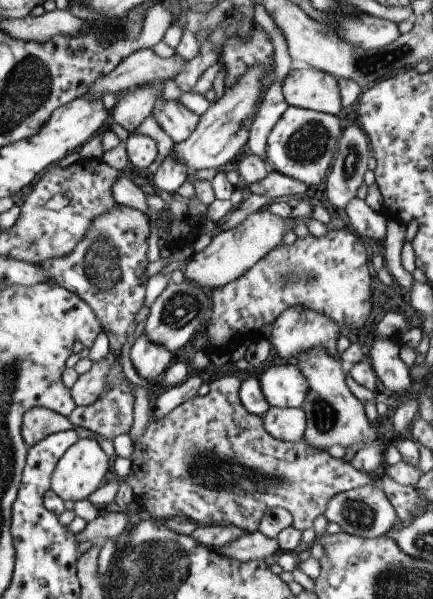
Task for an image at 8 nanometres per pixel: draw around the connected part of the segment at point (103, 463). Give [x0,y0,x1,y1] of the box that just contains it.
[50,439,110,500]

